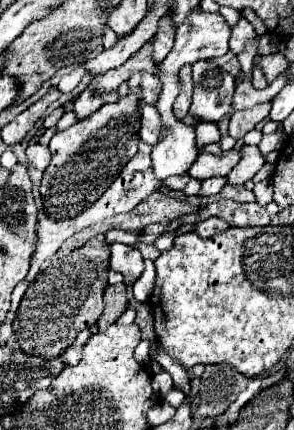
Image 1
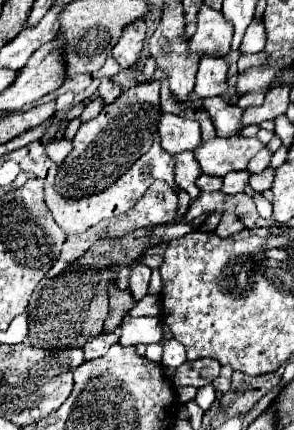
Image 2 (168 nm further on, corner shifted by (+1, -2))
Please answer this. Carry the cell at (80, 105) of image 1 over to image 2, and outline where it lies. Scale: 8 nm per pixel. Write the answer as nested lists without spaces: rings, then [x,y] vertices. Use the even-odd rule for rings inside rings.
[[[102,80],[100,82],[100,88],[98,88],[98,98],[104,102],[104,104],[110,104],[110,102],[114,102],[118,96],[120,96],[120,86],[118,84],[114,84],[114,82],[110,82],[110,80]]]

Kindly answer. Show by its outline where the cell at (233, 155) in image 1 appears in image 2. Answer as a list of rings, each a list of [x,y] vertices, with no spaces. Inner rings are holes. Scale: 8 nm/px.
[[[214,138],[202,144],[202,148],[196,148],[194,156],[202,174],[222,178],[228,172],[246,170],[248,160],[262,148],[264,144],[260,144],[258,138]]]

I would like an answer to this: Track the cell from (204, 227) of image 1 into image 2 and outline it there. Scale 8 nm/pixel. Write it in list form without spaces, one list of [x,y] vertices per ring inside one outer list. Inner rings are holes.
[[[228,212],[228,214],[222,214],[222,220],[220,220],[220,224],[216,226],[214,234],[216,234],[216,236],[222,236],[222,238],[228,238],[228,236],[232,236],[234,232],[240,232],[242,228],[244,228],[242,222],[240,222],[238,218],[234,218],[232,212]]]

